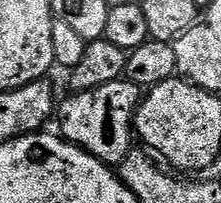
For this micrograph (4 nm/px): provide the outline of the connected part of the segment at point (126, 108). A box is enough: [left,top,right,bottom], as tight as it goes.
[58,80,142,167]

